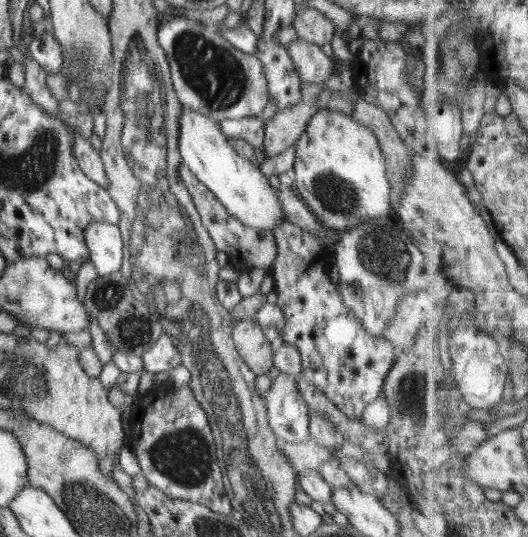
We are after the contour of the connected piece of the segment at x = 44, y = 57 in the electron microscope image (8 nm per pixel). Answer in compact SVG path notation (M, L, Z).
M46 31L41 37L33 37L27 48L47 73L57 73L65 69L64 49L53 33Z

